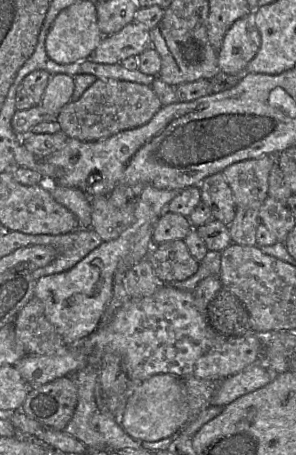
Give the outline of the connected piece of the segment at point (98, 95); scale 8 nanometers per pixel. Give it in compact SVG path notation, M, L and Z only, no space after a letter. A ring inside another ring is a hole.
M97 78L78 100L70 101L58 111L56 122L69 138L98 141L145 125L161 107L161 101L148 85Z

